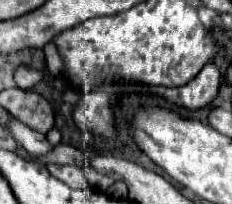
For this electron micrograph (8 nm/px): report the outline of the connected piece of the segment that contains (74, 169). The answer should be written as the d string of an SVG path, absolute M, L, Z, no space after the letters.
M49 164L47 170L49 170L55 178L59 178L61 182L65 182L65 184L69 184L69 186L73 186L73 188L83 188L85 182L87 182L87 178L85 178L85 174L83 174L83 170L81 170L79 166Z

